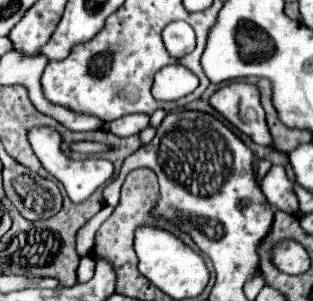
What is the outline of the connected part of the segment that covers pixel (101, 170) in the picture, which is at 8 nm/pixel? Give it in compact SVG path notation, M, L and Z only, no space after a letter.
M32 128L30 130L30 144L42 166L62 182L68 198L74 204L80 204L88 200L104 182L108 182L114 174L114 164L112 162L100 162L100 158L86 158L86 160L70 160L60 152L60 134L52 128Z

